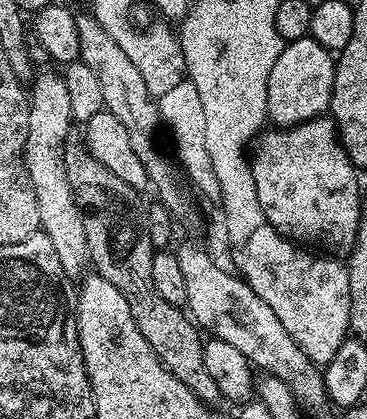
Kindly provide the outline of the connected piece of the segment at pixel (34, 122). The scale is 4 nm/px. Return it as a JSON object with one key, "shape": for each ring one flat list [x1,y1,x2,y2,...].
{"shape":[[57,70,45,71,40,75,41,72,32,80,33,88,30,86,27,91,29,116,24,153,25,168,35,189,35,201,39,201,40,230,47,237,51,237,64,274,69,277,77,274,80,276,90,262,85,217,77,207,65,172,65,144,71,135,69,130,75,127,75,120,71,113,71,100,64,74]]}

